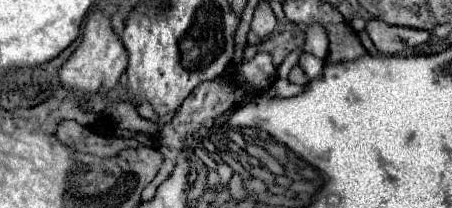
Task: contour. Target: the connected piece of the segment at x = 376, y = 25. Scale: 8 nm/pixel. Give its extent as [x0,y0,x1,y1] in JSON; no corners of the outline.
[366,20,428,56]

